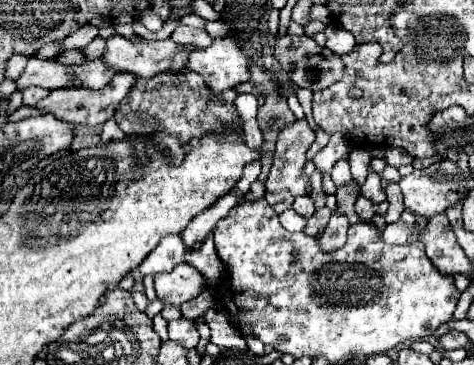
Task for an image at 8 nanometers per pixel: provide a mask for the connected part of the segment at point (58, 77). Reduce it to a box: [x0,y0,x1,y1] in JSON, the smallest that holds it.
[16,58,70,92]

